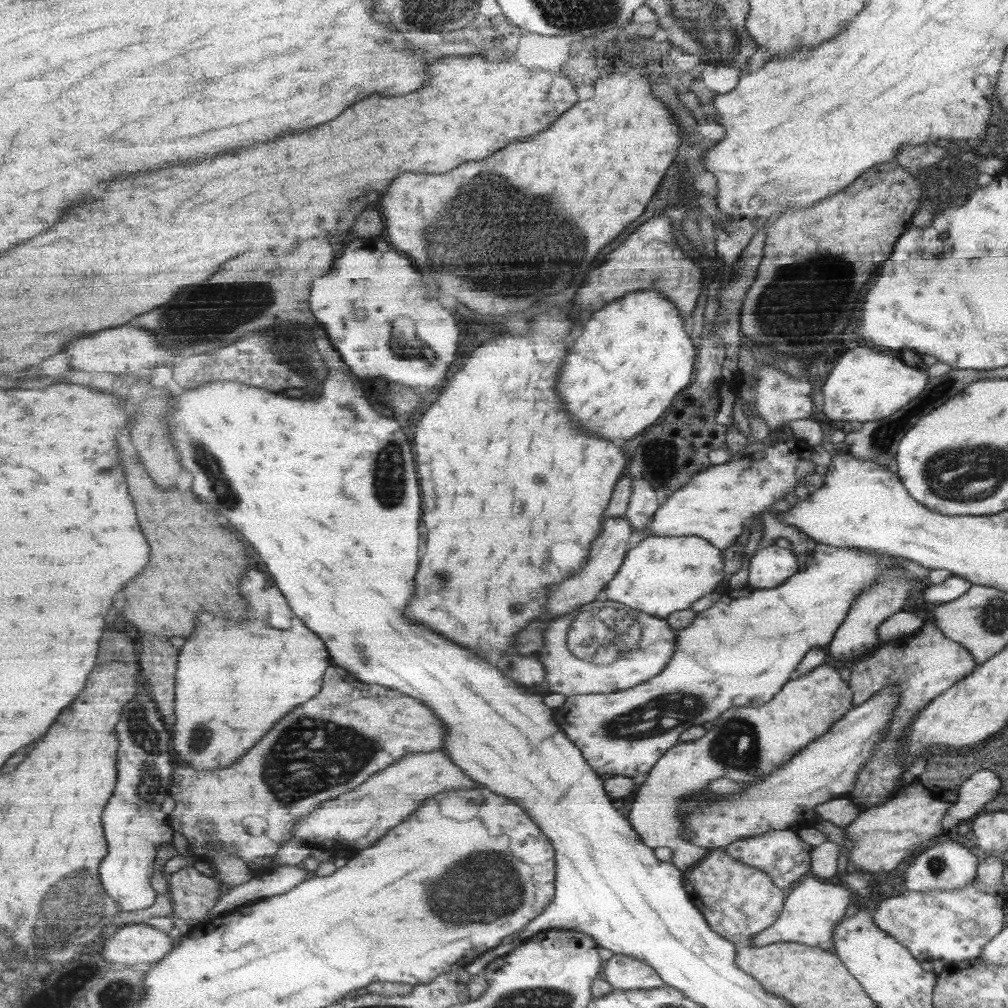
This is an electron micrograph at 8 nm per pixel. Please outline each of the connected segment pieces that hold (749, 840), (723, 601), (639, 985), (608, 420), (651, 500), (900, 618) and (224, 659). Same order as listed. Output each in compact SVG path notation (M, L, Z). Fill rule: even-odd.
M783 829L783 830L768 830L764 833L753 835L752 837L743 837L739 841L733 841L731 844L726 847L721 848L723 851L729 852L729 855L733 859L736 859L737 862L745 864L745 866L755 866L757 870L765 872L771 879L771 882L781 889L789 889L791 884L794 884L796 881L804 877L805 875L810 874L810 850L812 846L803 842L795 829ZM779 858L791 858L791 866L787 872L781 872L779 868L776 868L773 865L775 860Z
M817 544L811 550L810 558L811 560L807 562L807 572L799 571L791 578L786 578L779 586L770 589L755 589L748 586L741 589L729 588L728 597L723 594L711 607L698 612L693 624L677 632L674 657L665 668L665 672L661 672L657 678L634 686L627 692L577 694L566 697L565 703L555 709L557 722L565 730L565 734L573 738L577 746L581 746L581 752L585 754L585 758L589 758L589 764L599 776L609 774L642 780L669 748L681 743L679 740L681 734L691 726L703 726L715 720L721 712L729 710L729 706L753 708L764 705L789 678L794 676L797 663L808 650L825 648L828 642L832 642L834 630L837 630L843 622L854 598L861 594L862 590L872 586L886 568L896 566L894 561L889 559L889 555L870 553L865 549L835 548L821 544ZM625 738L637 738L631 742L641 742L641 744L625 746Z
M614 954L606 961L603 976L617 990L660 989L667 985L650 964L624 954Z
M655 290L639 291L610 302L601 310L592 313L591 319L584 326L582 333L574 340L573 344L575 346L573 344L568 346L568 356L564 358L564 366L560 374L561 386L557 386L557 390L561 390L561 398L565 398L564 409L572 414L572 418L584 430L588 430L588 432L592 432L596 436L615 442L619 442L619 440L633 440L643 430L647 430L651 424L655 424L663 416L663 412L673 404L676 397L690 386L689 384L693 380L691 376L695 372L695 361L698 358L699 349L697 351L697 342L691 340L689 333L689 323L684 320L684 316L681 315L681 311L676 307L676 303L661 295L661 292Z
M634 480L633 488L629 510L624 518L627 518L634 528L645 532L662 504L656 489L647 480Z
M900 610L888 616L876 628L876 635L880 642L902 640L902 638L913 636L922 627L922 624L921 618L907 611Z
M249 570L241 580L241 594L249 604L247 620L241 624L223 622L213 614L197 616L197 630L180 648L176 672L176 725L173 751L177 762L187 762L197 770L217 770L243 758L273 726L299 704L315 698L324 688L325 670L334 660L325 641L303 624L289 608L281 590L259 570ZM275 620L287 620L287 628L277 628Z

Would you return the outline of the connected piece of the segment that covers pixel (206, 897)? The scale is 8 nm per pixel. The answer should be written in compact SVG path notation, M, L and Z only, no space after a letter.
M187 866L181 870L171 874L169 877L171 904L175 905L175 914L177 918L190 918L185 919L191 924L206 920L212 908L219 901L219 896L223 894L223 883L211 876L201 874L197 868Z

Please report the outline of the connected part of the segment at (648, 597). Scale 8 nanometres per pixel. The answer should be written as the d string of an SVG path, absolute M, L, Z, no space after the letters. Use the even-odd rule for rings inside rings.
M699 536L646 537L626 554L624 565L606 586L607 600L617 601L653 616L667 619L680 610L690 609L701 596L712 592L724 576L722 550Z

